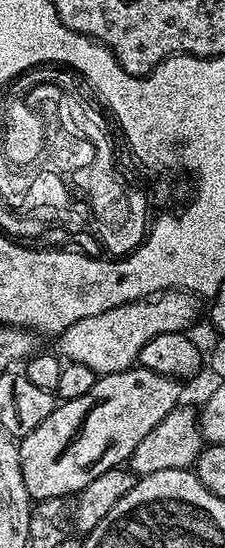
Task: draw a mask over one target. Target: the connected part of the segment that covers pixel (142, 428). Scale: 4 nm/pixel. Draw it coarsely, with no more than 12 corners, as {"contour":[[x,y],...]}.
{"contour":[[130,368],[19,442],[30,499],[76,496],[177,409]]}

